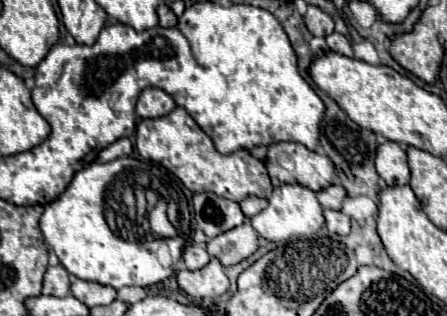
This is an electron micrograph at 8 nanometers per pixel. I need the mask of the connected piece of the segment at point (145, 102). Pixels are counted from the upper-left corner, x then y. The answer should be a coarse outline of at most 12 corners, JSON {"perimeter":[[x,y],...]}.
{"perimeter":[[146,88],[136,104],[140,118],[160,118],[176,108],[160,88]]}

